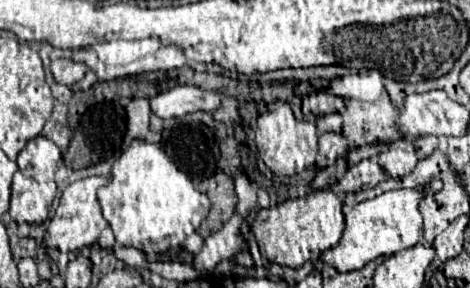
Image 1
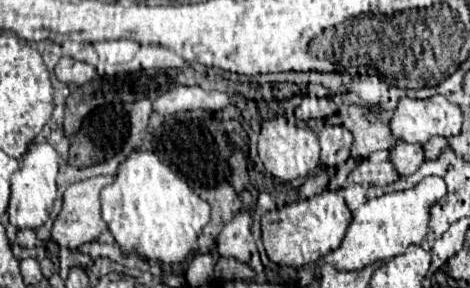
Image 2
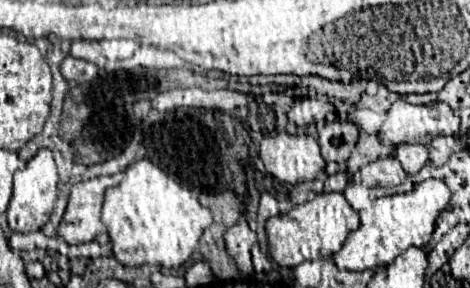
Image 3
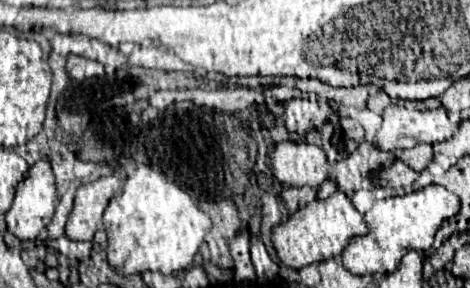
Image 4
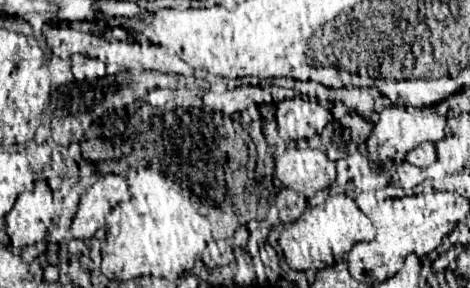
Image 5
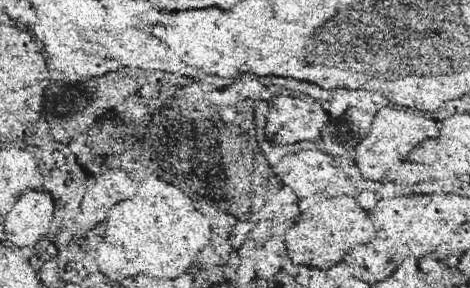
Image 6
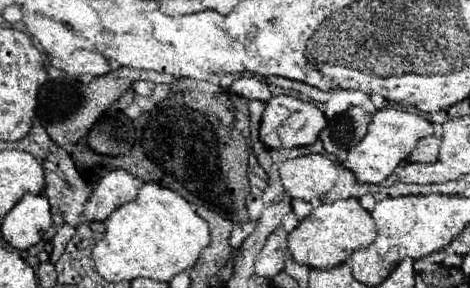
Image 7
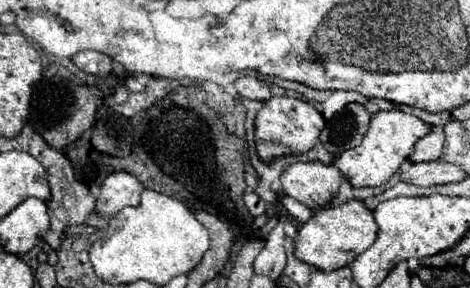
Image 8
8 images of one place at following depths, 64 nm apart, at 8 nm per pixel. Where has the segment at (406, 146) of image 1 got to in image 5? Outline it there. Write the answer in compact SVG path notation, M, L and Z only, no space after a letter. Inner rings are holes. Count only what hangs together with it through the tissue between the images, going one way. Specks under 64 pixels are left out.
M424 142L416 148L412 148L408 154L406 154L406 160L414 166L428 166L436 160L436 148L432 142Z

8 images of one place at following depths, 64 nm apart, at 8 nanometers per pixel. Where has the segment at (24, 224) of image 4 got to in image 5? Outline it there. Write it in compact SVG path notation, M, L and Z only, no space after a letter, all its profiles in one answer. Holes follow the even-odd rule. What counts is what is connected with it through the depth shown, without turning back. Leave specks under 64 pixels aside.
M38 182L32 192L18 194L12 210L6 214L6 232L12 246L24 248L46 238L54 218L52 192L44 182Z

